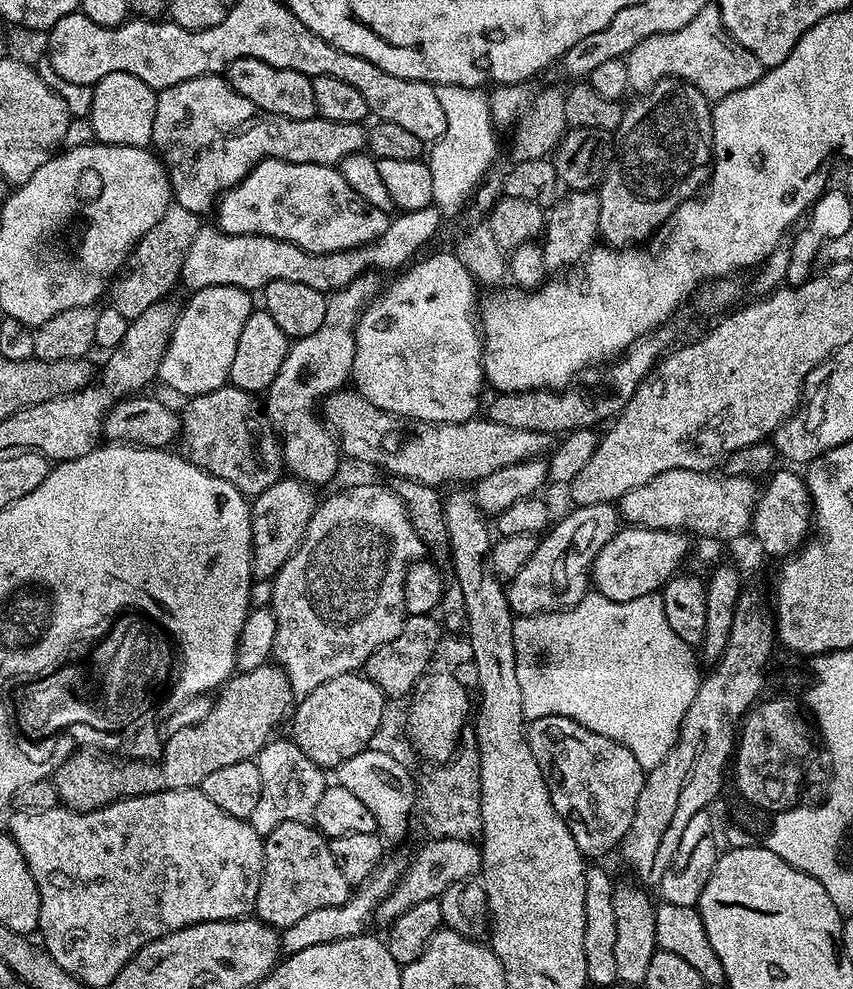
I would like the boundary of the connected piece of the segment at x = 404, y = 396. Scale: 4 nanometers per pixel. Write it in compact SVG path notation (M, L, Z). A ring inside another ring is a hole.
M455 251L436 252L422 259L405 267L397 275L401 276L364 309L356 324L351 379L355 391L374 402L374 406L393 412L395 416L426 424L461 424L473 419L479 408L481 411L480 391L486 388L484 341L478 331L478 284L466 266L462 266Z

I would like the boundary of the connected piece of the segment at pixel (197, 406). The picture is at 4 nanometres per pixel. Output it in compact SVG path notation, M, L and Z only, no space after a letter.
M225 386L218 390L210 390L201 396L193 396L185 404L188 405L180 412L181 437L178 444L182 455L191 464L230 482L230 486L234 486L249 498L262 494L262 490L274 486L274 482L278 482L285 475L284 448L280 445L280 438L272 427L272 421L269 420L263 403L253 393Z

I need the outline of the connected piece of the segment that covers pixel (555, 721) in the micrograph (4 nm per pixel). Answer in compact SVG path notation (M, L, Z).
M547 716L531 721L526 728L526 739L538 762L538 770L542 770L542 778L548 787L554 810L558 810L570 834L574 834L578 850L584 853L585 857L592 858L606 855L611 848L612 851L619 849L624 835L630 830L638 794L642 794L644 785L646 770L638 766L638 758L634 758L634 754L630 754L626 746L602 734L594 734L594 730L586 730L586 726L565 716Z

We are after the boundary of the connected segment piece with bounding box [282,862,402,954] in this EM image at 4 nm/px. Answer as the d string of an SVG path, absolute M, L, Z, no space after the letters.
M385 862L377 868L374 874L370 874L370 878L366 878L364 884L359 885L349 895L345 904L322 906L322 910L314 910L312 913L303 916L294 926L283 929L283 951L291 954L298 950L307 950L309 946L318 946L326 942L338 942L342 938L361 935L367 929L364 927L367 926L368 919L371 921L375 917L377 906L392 893L393 886L400 881L401 871L401 865Z

